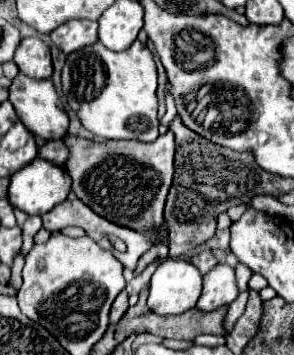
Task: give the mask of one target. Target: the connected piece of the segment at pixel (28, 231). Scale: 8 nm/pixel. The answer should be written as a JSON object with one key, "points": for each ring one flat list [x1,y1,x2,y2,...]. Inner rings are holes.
{"points":[[29,216,22,226,23,242,21,253,26,256,34,245,34,236,42,228,42,219,40,216]]}

